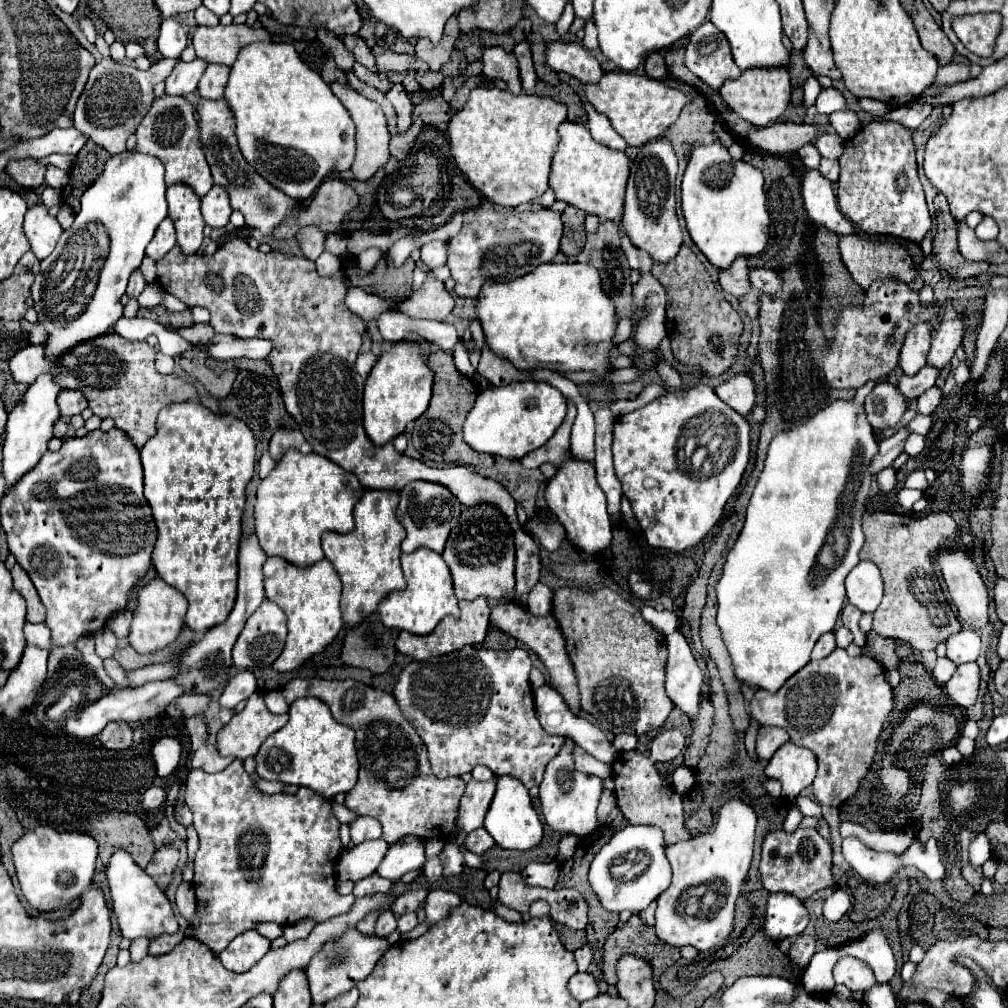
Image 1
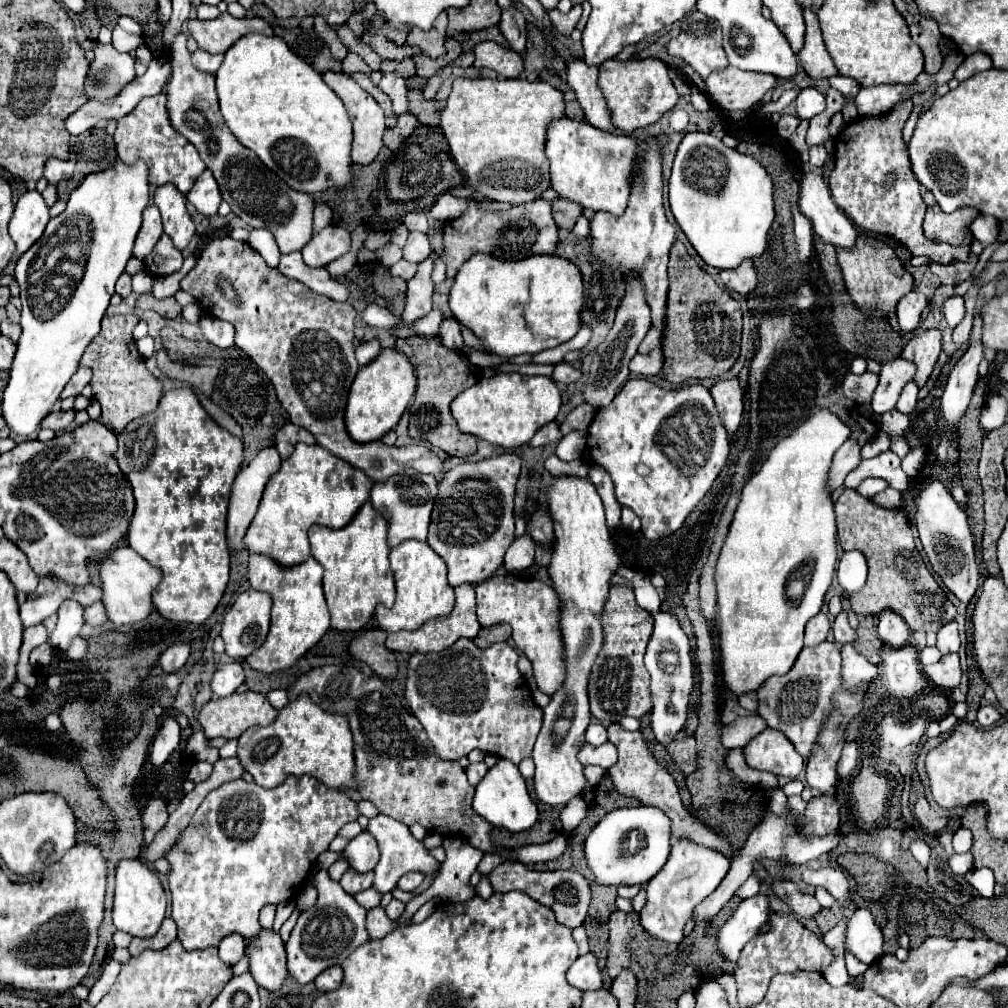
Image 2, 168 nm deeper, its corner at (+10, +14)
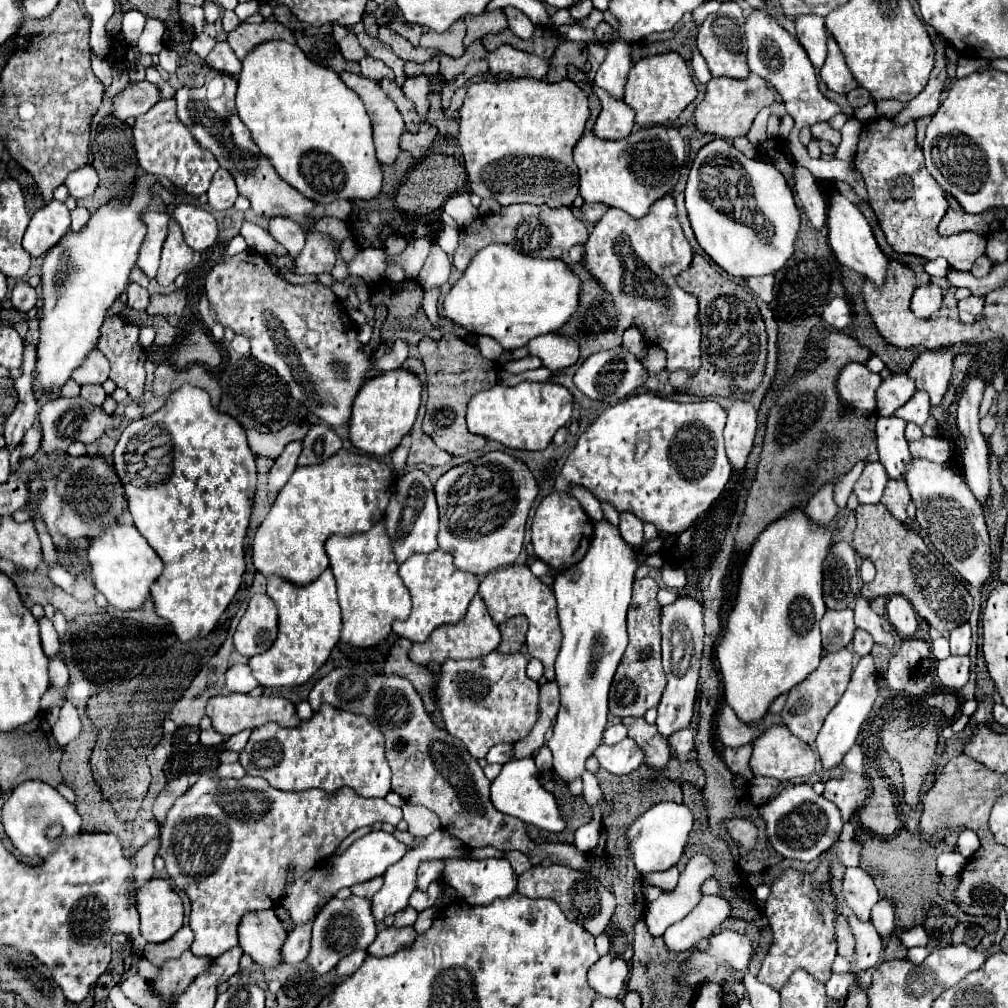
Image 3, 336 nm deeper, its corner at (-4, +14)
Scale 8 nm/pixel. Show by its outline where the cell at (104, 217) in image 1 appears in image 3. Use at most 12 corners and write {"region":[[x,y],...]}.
{"region":[[152,176],[42,266],[38,388],[58,394],[126,290]]}

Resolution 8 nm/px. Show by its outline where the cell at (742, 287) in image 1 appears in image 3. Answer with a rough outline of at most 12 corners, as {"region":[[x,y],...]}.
{"region":[[774,276],[748,278],[748,286],[762,302],[774,298]]}

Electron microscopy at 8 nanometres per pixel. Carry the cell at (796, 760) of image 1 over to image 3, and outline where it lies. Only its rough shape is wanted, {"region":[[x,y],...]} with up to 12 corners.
{"region":[[786,726],[752,744],[750,770],[788,782],[816,768],[816,750]]}

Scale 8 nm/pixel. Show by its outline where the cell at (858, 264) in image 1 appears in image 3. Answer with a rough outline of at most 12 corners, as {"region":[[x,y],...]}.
{"region":[[888,264],[882,288],[862,286],[878,332],[896,348],[972,342],[978,322],[916,318],[914,272]]}

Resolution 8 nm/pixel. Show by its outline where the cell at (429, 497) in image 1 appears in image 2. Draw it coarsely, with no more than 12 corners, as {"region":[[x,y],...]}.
{"region":[[414,468],[372,488],[388,544],[426,540],[438,480]]}

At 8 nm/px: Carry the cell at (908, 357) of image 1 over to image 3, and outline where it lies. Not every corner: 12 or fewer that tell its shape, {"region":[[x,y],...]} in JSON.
{"region":[[936,284],[914,290],[912,312],[930,318],[940,310],[942,292]]}

